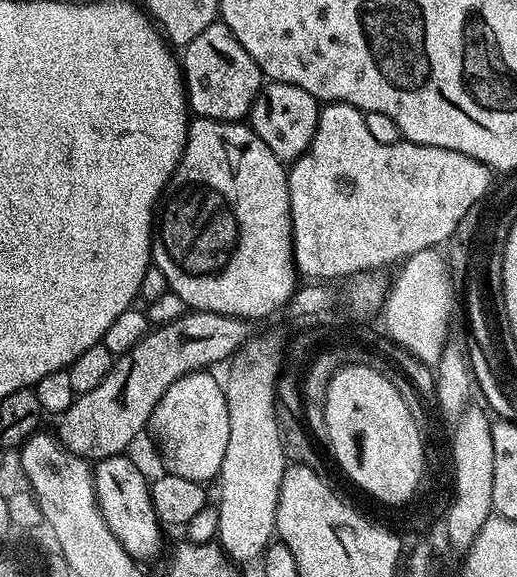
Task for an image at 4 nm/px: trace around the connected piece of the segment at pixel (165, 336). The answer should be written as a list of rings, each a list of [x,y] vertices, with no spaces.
[[[189,310],[184,314],[188,315],[162,324],[157,331],[156,328],[149,330],[148,336],[138,346],[130,349],[125,355],[119,356],[113,362],[110,373],[97,388],[92,389],[90,393],[77,395],[76,400],[70,405],[70,409],[66,409],[58,419],[58,423],[60,423],[58,438],[66,450],[89,461],[99,461],[123,454],[126,451],[125,448],[139,435],[140,431],[147,428],[158,401],[174,381],[195,371],[212,369],[215,363],[220,363],[223,359],[224,362],[231,360],[232,356],[248,342],[253,334],[253,324],[246,319],[209,311]]]

